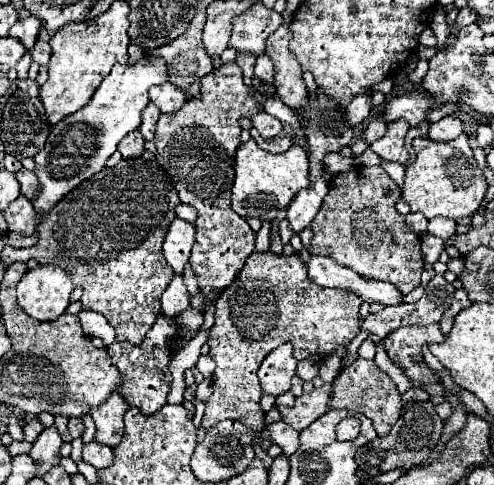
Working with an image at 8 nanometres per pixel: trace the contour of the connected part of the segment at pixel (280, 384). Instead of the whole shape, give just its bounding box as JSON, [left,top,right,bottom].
[258,343,296,395]

